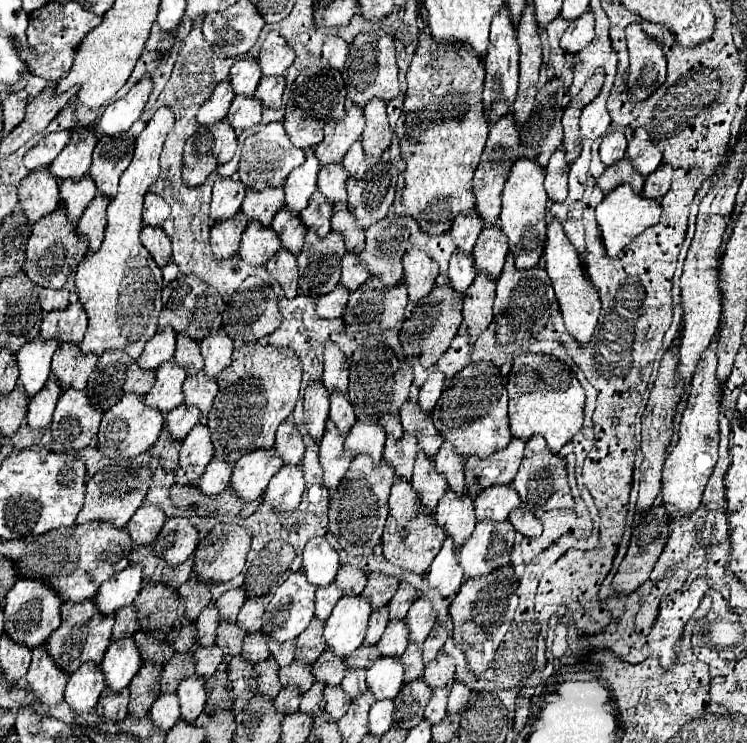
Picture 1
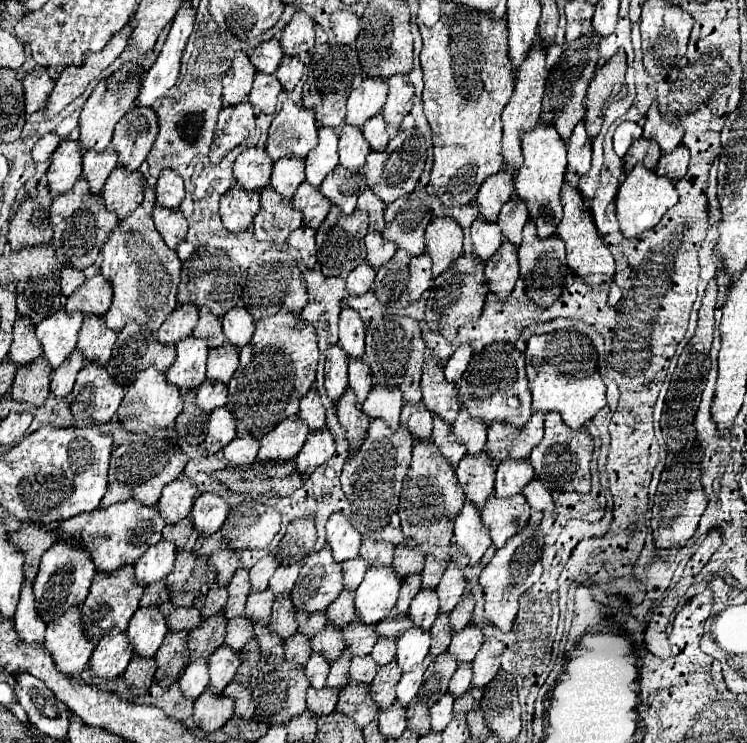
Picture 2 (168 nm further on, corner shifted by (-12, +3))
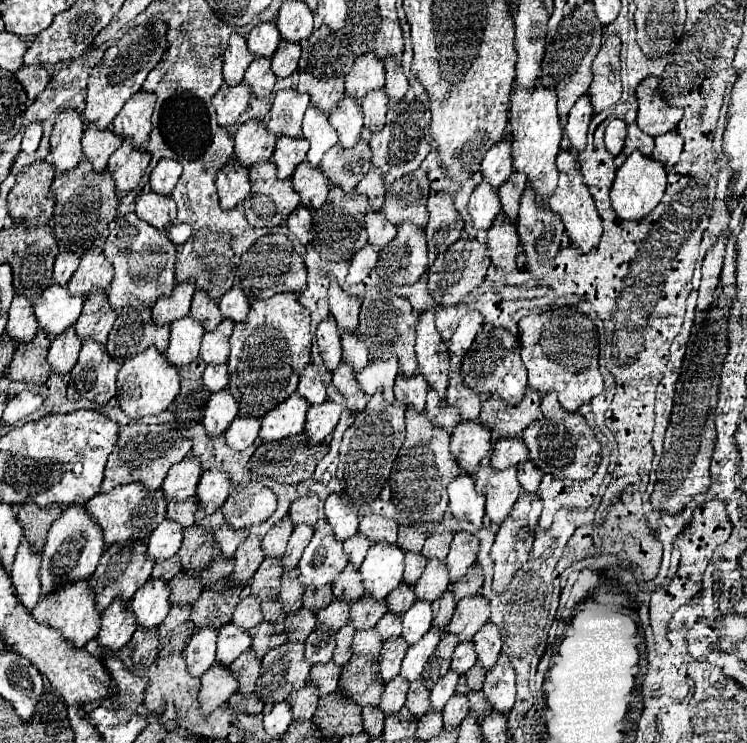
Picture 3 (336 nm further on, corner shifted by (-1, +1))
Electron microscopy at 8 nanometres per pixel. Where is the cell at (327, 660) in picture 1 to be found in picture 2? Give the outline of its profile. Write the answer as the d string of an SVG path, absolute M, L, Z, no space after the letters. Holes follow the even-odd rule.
M356 619L352 623L348 623L348 627L342 633L344 633L344 645L346 645L350 657L370 655L374 643L378 639L376 627L364 627L364 623L356 623Z

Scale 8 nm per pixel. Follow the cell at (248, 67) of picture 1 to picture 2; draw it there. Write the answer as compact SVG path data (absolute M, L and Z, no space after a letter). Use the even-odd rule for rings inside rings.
M270 39L270 41L262 41L252 53L250 53L250 63L256 67L256 71L272 75L282 59L282 51L280 51L280 43L278 39Z

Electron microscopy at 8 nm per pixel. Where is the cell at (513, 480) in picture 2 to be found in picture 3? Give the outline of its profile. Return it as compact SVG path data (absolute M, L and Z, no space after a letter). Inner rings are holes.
M521 435L519 437L501 437L493 447L491 465L495 469L505 469L505 467L517 465L525 459L529 459L529 449Z

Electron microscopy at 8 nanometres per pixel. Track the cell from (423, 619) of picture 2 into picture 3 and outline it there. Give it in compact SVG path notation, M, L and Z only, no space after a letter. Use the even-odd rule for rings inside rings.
M431 559L421 575L421 579L415 583L415 595L417 599L425 599L433 603L441 593L449 587L449 571L445 559Z

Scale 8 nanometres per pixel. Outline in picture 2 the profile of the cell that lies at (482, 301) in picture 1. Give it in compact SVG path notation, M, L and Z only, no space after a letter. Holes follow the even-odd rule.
M502 243L496 255L486 263L484 275L488 293L496 295L500 303L508 299L518 281L518 255L510 243Z

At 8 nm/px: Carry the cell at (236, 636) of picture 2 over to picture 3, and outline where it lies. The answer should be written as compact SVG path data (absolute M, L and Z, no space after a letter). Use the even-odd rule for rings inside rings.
M249 595L249 597L245 597L239 605L237 605L237 609L235 609L235 613L233 613L233 619L231 619L233 623L237 623L239 627L243 627L243 629L251 629L251 627L255 627L255 625L259 625L261 621L263 621L263 613L261 613L261 599L259 597L255 597L255 595Z

